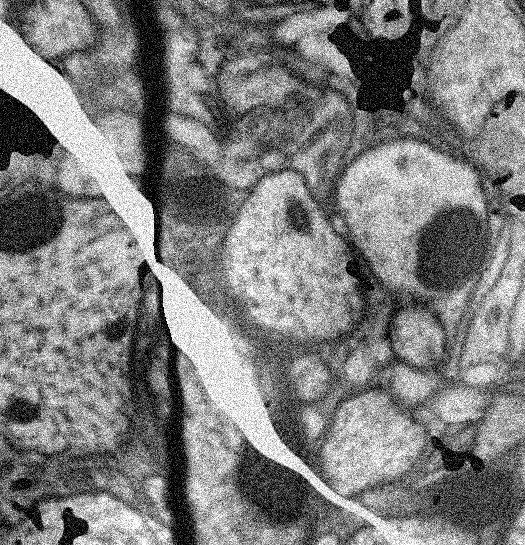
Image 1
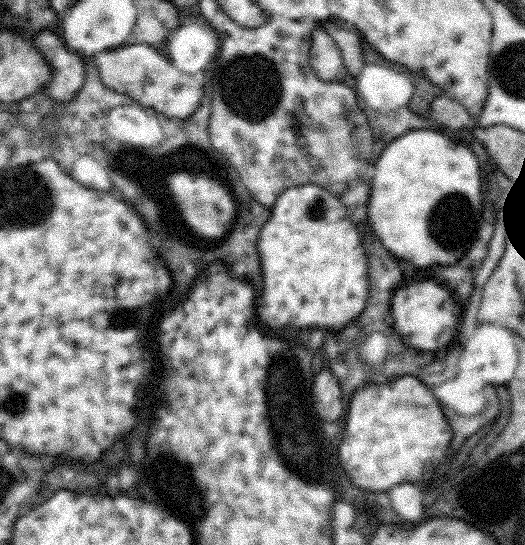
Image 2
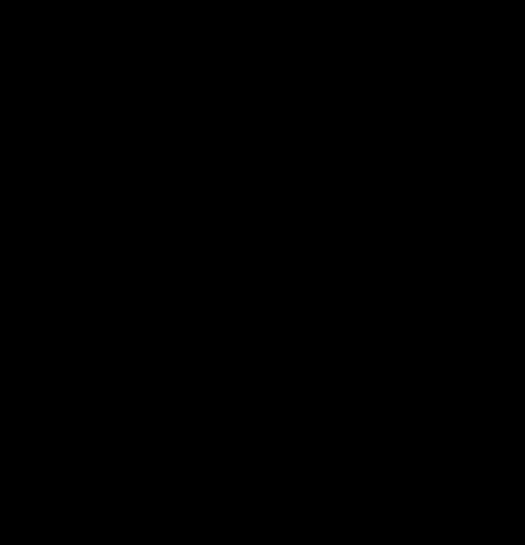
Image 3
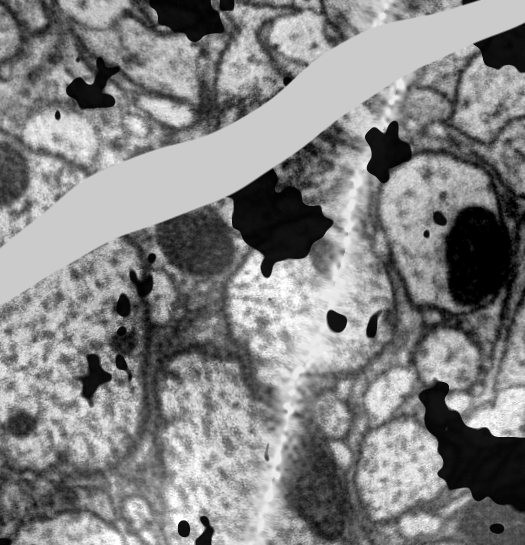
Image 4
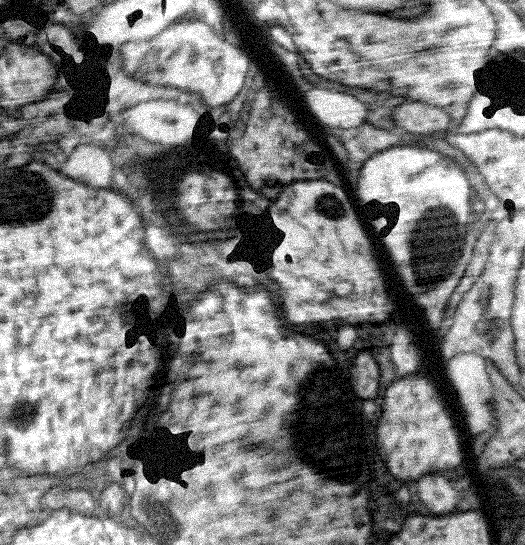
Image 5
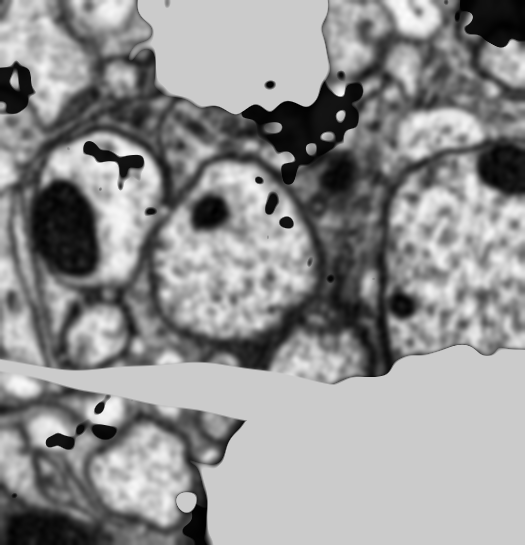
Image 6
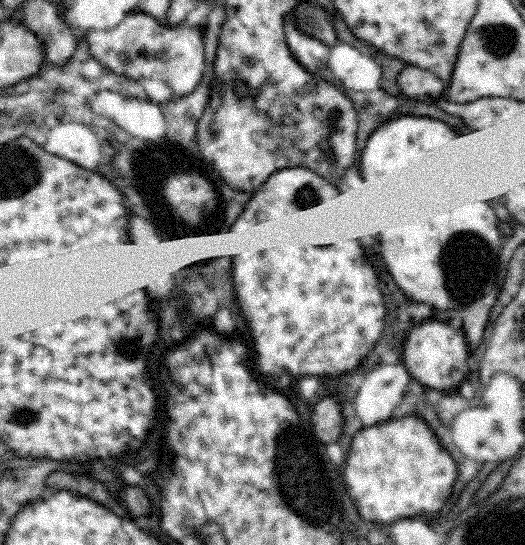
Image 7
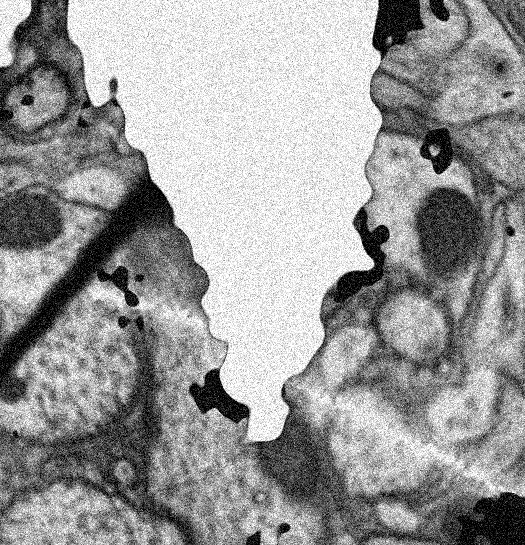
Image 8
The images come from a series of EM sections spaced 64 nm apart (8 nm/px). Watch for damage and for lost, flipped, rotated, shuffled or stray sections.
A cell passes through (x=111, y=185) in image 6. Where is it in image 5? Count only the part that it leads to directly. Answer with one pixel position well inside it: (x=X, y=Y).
(x=413, y=219)

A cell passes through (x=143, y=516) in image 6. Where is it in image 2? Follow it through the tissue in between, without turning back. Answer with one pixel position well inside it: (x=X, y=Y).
(x=394, y=434)

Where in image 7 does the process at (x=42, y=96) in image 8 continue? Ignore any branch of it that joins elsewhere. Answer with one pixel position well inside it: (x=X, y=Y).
(x=12, y=54)

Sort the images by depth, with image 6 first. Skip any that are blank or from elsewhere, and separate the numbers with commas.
6, 1, 4, 8, 7, 5, 2

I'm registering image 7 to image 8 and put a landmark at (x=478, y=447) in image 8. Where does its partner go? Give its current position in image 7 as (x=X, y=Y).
(x=509, y=466)

